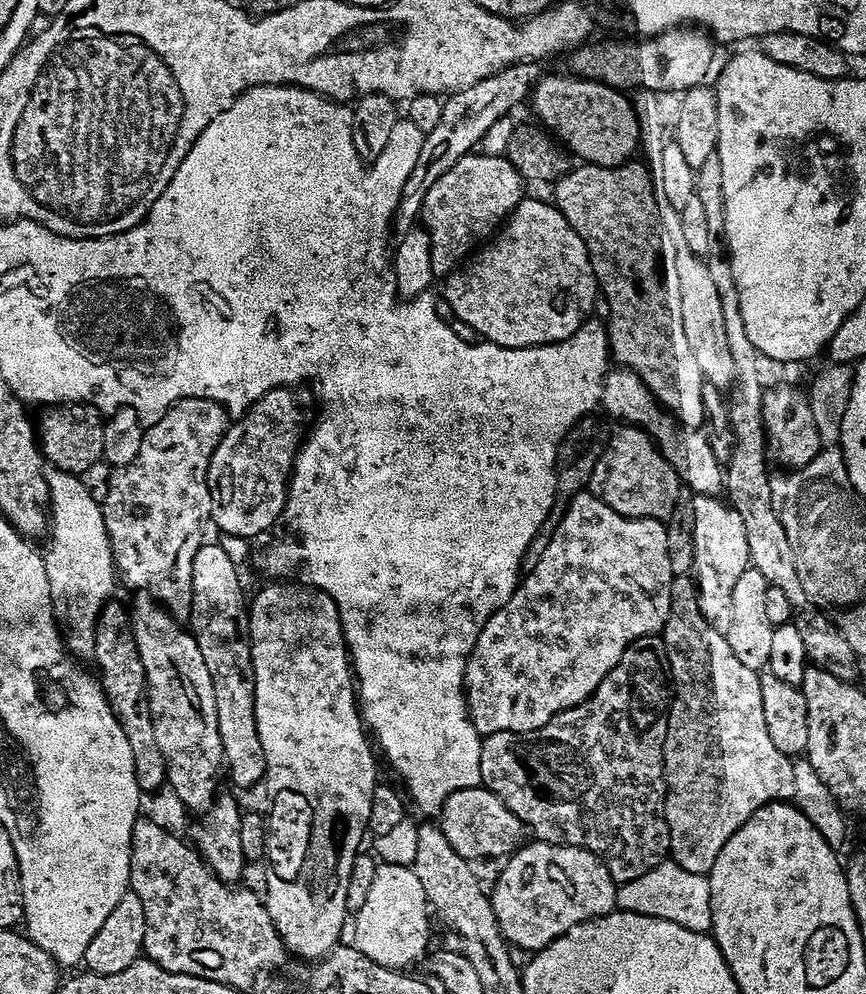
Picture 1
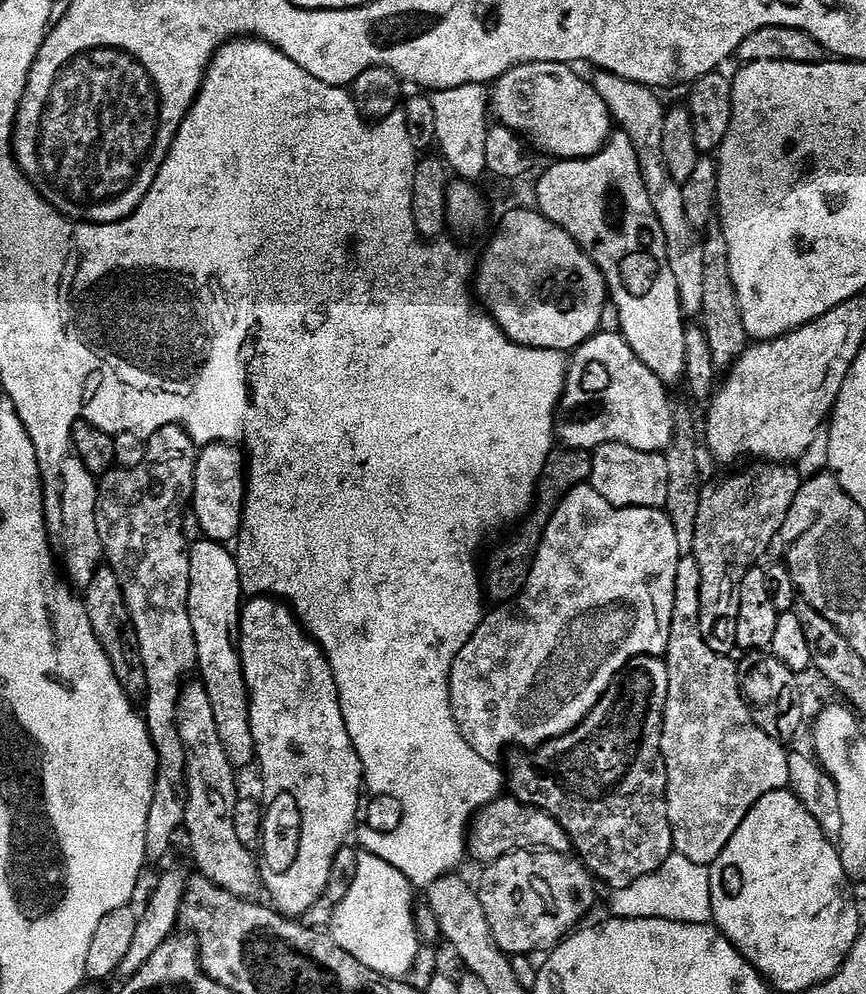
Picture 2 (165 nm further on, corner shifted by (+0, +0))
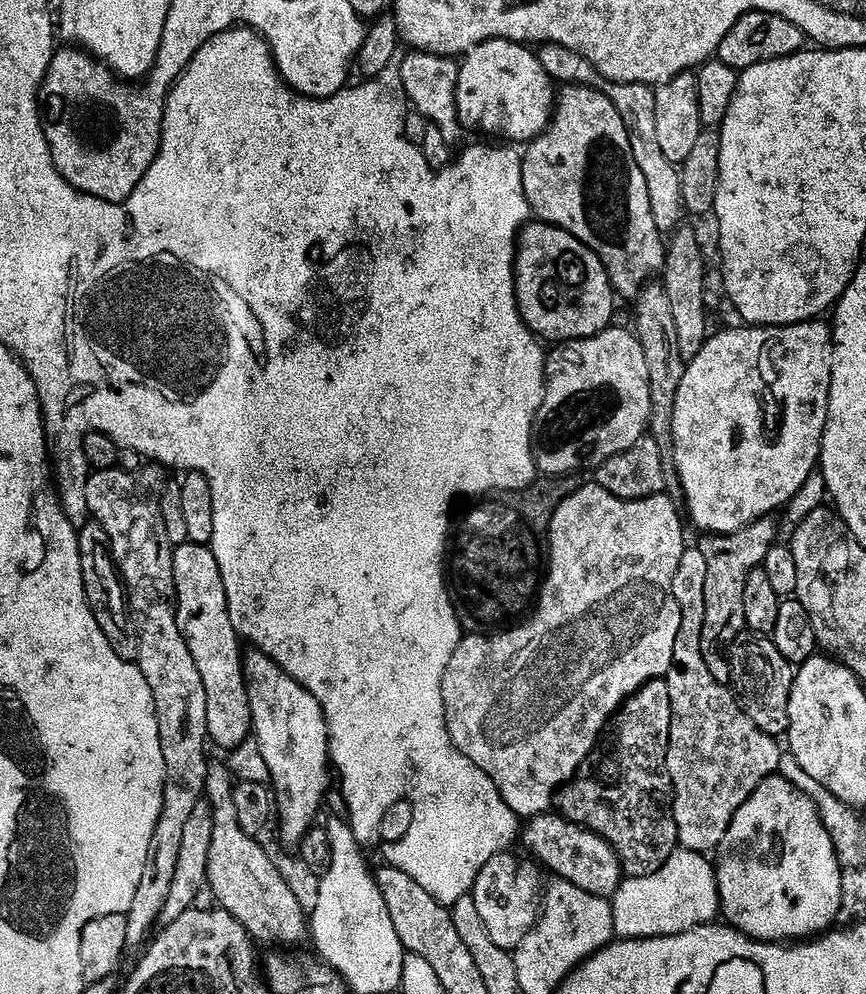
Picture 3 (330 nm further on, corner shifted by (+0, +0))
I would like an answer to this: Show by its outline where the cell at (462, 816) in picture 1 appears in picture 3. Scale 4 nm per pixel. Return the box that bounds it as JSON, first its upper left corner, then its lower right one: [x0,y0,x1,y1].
[522,814,622,898]

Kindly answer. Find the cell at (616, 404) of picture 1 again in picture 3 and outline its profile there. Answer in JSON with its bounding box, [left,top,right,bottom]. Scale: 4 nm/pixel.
[532,326,651,477]

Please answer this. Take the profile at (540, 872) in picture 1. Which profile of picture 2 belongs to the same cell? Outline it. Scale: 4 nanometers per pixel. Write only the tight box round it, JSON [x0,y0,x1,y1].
[478,850,597,957]

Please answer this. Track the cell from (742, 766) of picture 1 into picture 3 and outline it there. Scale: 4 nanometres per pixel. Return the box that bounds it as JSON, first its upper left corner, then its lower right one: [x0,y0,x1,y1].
[666,546,782,854]

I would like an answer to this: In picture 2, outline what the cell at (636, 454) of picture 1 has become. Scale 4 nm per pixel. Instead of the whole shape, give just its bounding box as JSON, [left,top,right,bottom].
[592,442,669,510]

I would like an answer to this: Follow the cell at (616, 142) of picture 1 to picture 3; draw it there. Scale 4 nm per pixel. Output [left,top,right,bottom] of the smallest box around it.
[457,40,558,142]

